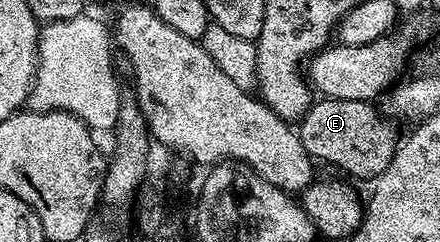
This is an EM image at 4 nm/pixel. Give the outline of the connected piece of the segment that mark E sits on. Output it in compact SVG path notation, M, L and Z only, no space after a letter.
M319 97L311 101L305 116L297 123L298 138L311 158L319 163L331 162L344 173L351 174L346 175L351 179L373 180L388 168L388 164L392 164L392 156L398 151L400 141L400 134L394 131L393 124L385 122L376 107L360 100Z

